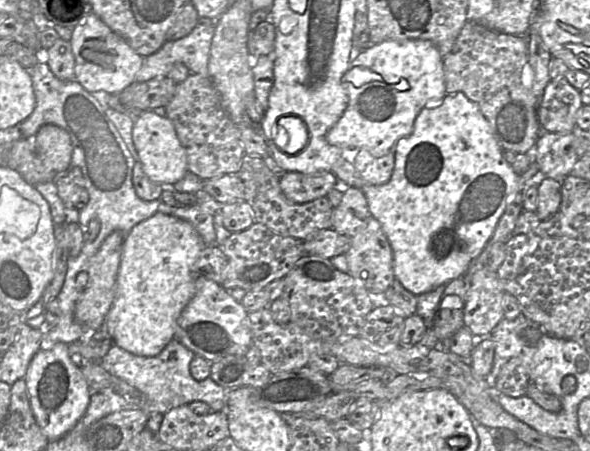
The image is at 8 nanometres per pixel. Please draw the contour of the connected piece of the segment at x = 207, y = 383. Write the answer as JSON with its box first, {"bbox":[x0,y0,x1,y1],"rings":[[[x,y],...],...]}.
{"bbox":[99,339,228,415],"rings":[[[172,339],[160,354],[154,357],[134,355],[112,342],[99,365],[138,390],[138,403],[135,408],[145,413],[158,412],[164,415],[173,408],[195,401],[205,402],[212,411],[226,412],[228,390],[218,385],[211,377],[203,381],[195,380],[190,373],[190,363],[195,357],[196,354],[177,339]]]}

